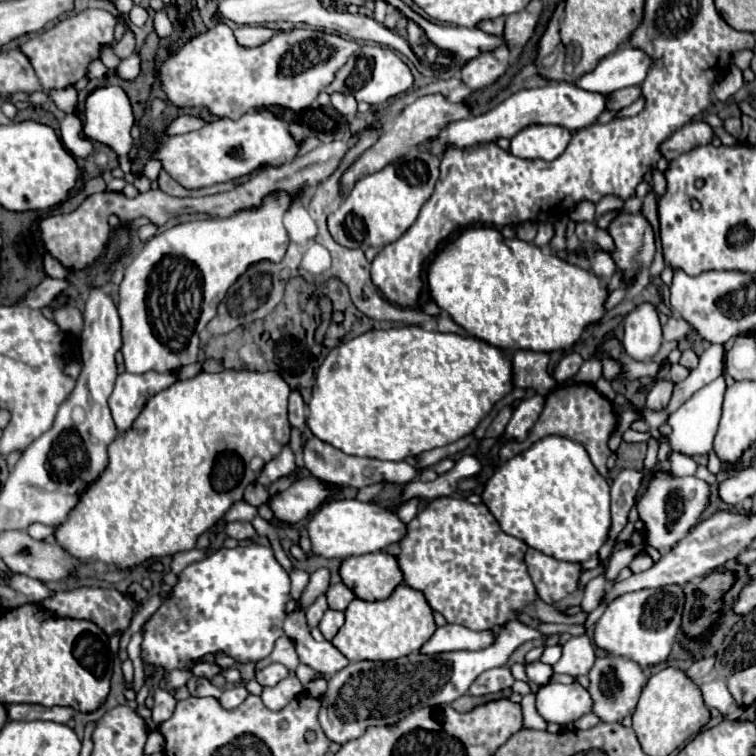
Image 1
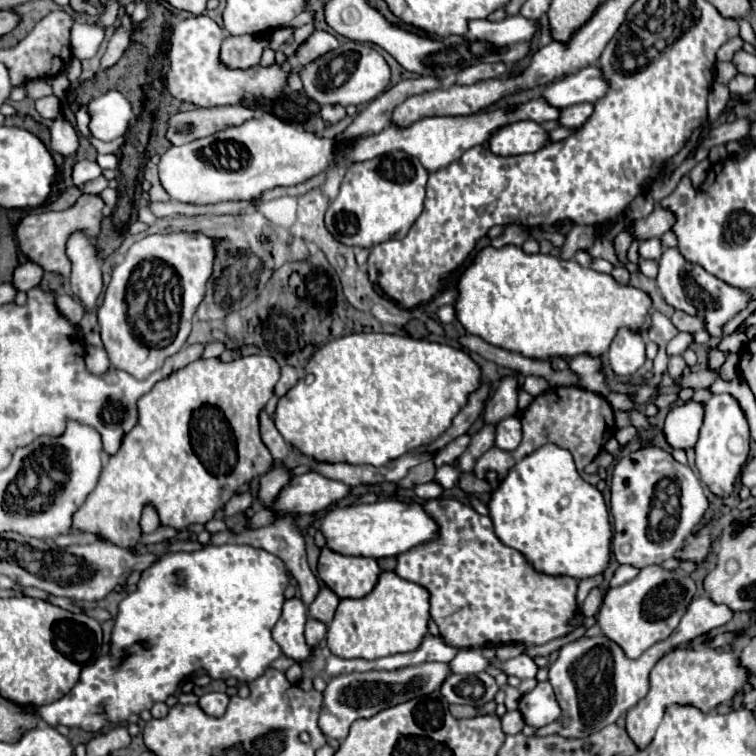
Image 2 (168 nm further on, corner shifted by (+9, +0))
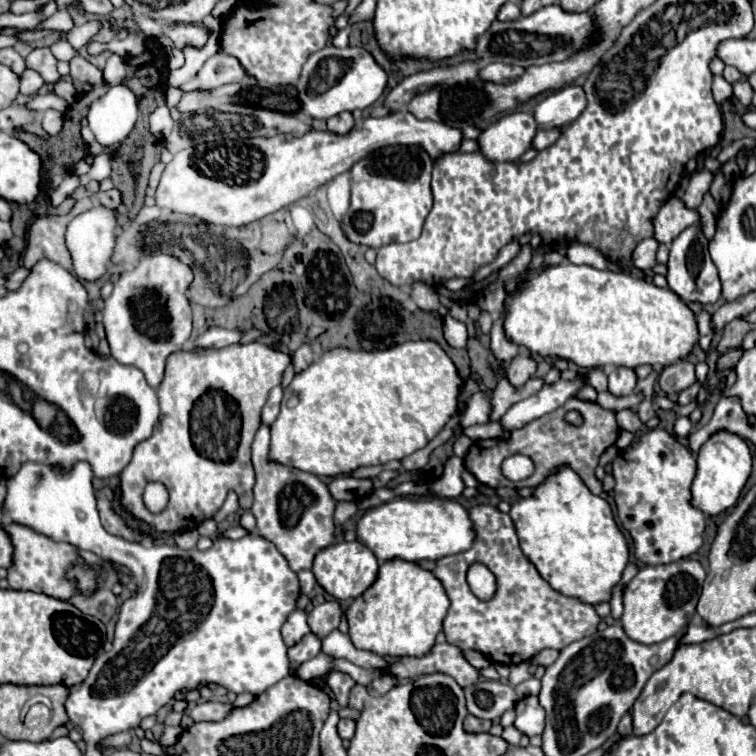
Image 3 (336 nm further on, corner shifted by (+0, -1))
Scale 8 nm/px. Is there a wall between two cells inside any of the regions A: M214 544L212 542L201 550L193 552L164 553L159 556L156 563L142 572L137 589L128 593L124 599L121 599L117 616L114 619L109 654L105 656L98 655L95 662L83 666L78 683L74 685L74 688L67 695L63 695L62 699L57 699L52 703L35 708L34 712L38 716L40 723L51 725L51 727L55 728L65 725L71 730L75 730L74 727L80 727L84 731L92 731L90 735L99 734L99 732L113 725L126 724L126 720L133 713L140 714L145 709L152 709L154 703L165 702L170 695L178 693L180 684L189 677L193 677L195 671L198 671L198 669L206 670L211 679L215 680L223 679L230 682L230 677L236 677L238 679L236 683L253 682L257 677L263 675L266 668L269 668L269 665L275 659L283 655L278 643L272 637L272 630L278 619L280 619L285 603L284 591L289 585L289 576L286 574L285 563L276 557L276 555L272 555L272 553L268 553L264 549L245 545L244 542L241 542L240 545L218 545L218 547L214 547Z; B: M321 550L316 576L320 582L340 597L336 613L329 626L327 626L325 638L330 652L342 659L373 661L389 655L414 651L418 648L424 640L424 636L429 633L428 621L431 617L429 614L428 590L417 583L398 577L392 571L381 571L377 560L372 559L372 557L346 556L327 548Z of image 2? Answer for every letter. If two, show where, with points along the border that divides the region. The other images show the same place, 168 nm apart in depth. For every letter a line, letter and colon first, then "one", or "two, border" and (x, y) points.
A: one
B: two, border (382, 571), (370, 592), (360, 598), (342, 598), (340, 600)

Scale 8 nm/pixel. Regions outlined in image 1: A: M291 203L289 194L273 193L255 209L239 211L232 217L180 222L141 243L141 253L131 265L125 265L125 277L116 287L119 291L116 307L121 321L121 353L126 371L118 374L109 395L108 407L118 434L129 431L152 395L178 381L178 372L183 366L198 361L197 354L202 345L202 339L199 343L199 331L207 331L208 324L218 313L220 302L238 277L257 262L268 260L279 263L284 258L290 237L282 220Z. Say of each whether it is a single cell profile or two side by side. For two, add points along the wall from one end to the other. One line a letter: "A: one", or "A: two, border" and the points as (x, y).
A: two, border (126, 371), (133, 373), (143, 373), (148, 370), (163, 373), (177, 372)

